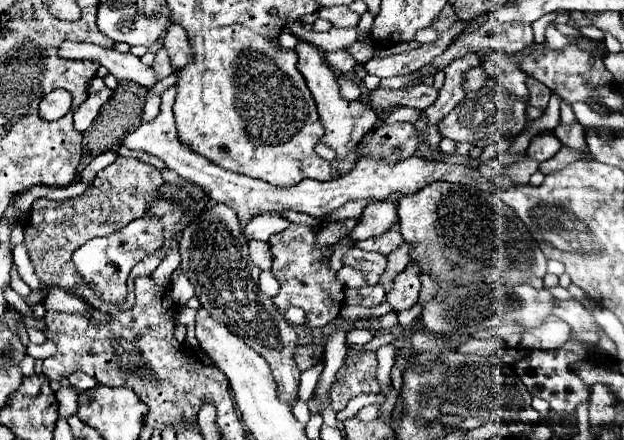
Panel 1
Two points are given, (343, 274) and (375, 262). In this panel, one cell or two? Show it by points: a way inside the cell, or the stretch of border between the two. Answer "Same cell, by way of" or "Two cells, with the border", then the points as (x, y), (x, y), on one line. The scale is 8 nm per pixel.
Two cells, with the border (344, 267), (351, 267), (360, 271), (360, 273), (362, 273), (362, 275), (365, 277), (367, 285)

